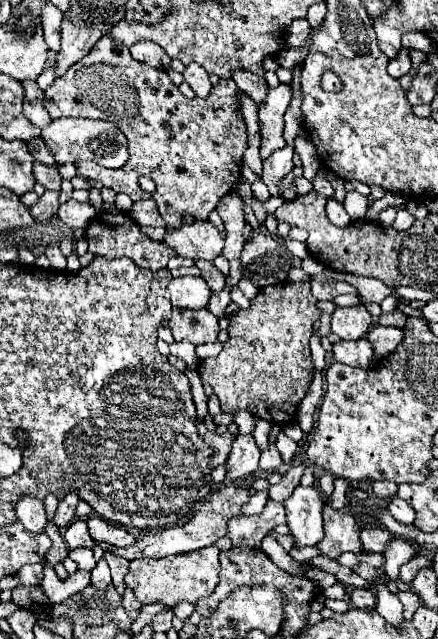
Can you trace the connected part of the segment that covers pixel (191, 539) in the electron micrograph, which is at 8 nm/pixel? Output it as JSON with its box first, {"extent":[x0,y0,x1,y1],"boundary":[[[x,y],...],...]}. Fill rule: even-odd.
{"extent":[95,486,251,560],"boundary":[[[221,486],[215,492],[211,492],[209,498],[205,498],[197,510],[197,514],[183,526],[173,526],[173,528],[165,528],[157,534],[149,534],[139,538],[135,544],[127,546],[127,548],[115,548],[115,546],[107,546],[95,540],[96,546],[101,546],[103,550],[109,548],[115,554],[127,558],[127,560],[135,560],[135,558],[163,558],[163,556],[171,556],[171,554],[183,554],[183,552],[193,552],[199,550],[203,546],[211,546],[215,544],[219,538],[223,538],[227,534],[227,522],[233,516],[241,516],[241,508],[249,502],[251,494],[247,488],[237,488],[237,486]]]}

